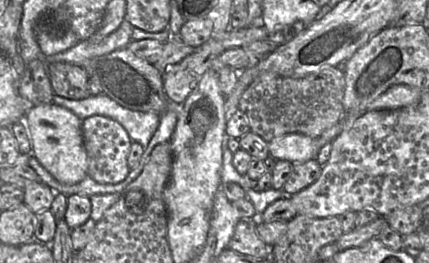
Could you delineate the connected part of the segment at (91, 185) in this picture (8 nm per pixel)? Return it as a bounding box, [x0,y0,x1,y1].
[23,155,127,197]

